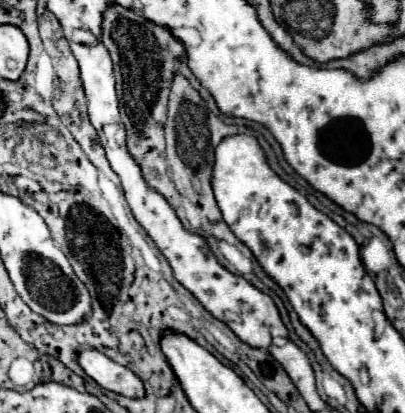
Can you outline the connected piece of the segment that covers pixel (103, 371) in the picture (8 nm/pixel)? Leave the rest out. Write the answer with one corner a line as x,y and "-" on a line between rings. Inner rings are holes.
86,347
86,349
80,349
80,353
76,353
76,361
84,369
84,373
92,377
100,387
126,397
144,395
142,381
130,369
114,363
104,353

